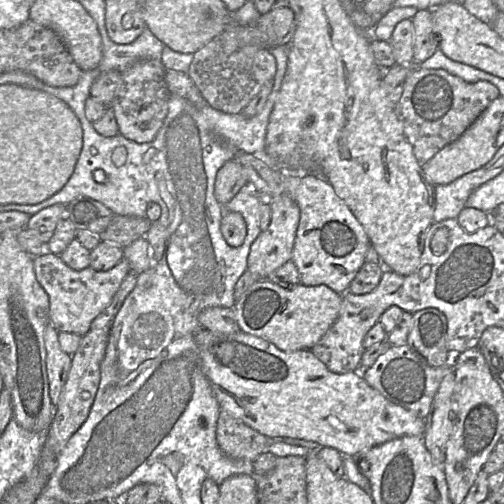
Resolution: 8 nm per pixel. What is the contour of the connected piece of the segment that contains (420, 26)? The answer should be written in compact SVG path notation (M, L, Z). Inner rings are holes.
M418 10L412 18L412 23L414 27L413 65L416 65L431 57L439 45L437 36L434 34L431 10Z

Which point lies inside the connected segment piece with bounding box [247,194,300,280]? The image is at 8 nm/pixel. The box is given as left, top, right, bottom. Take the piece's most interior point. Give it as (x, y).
(273, 247)

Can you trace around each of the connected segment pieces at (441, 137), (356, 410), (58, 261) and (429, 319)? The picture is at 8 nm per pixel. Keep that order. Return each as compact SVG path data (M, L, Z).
M416 67L406 78L394 110L422 167L444 146L459 138L499 96L498 88L488 81L469 83L443 69Z
M200 328L195 335L203 371L208 378L220 409L226 410L267 438L295 438L330 447L342 455L360 452L404 436L424 437L426 419L385 398L371 387L358 371L331 372L310 350L284 352L272 343L242 331L233 334Z
M47 250L33 257L36 279L49 298L49 323L58 331L75 333L83 337L92 322L110 304L122 281L130 272L129 264L123 258L107 271L96 271L90 266L74 270L67 266L60 255Z
M426 308L413 314L413 327L408 336L412 347L428 365L441 367L448 363L450 351L446 347L447 318L435 308Z

